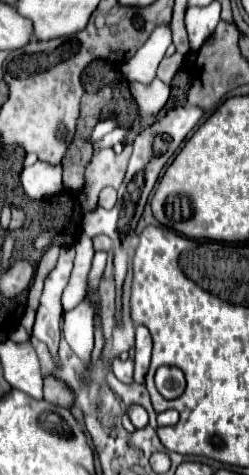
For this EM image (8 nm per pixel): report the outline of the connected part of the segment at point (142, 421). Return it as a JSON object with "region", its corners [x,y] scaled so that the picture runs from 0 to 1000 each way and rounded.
{"region":[[[522,855],[514,872],[522,872],[522,884],[546,903],[582,899],[598,888],[598,876],[570,855]]]}

